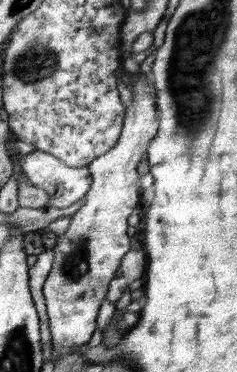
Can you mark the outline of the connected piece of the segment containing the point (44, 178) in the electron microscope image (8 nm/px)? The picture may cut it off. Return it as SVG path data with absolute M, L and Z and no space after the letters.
M34 151L19 158L19 163L23 173L28 176L34 186L46 190L49 199L46 208L66 208L72 206L74 202L86 196L91 188L91 171L88 167L72 168L71 165L64 164L59 157L49 152Z

